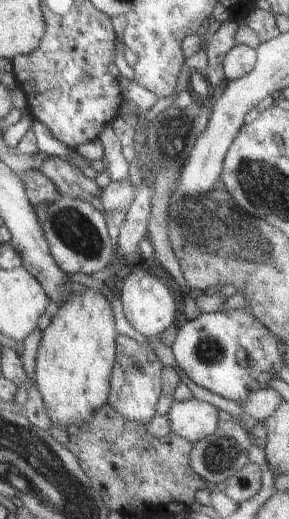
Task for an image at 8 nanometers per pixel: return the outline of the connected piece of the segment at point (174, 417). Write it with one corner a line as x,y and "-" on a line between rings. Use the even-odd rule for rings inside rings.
191,397
174,401
167,413
170,432
189,442
197,442
213,434
219,424
219,409
213,404

